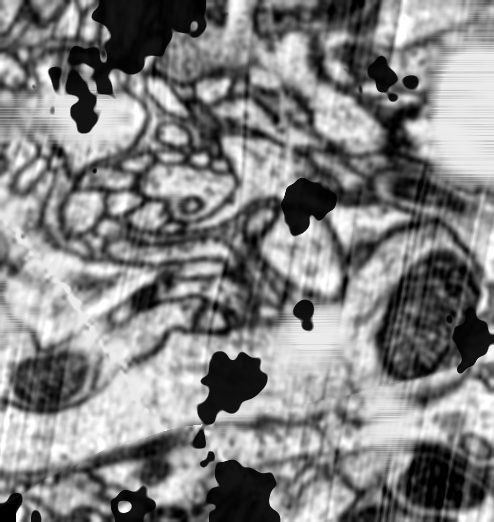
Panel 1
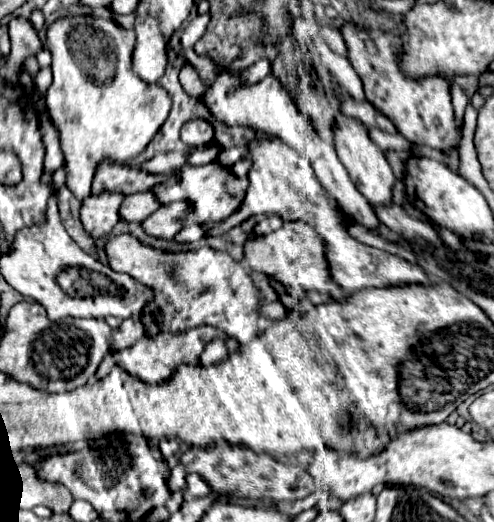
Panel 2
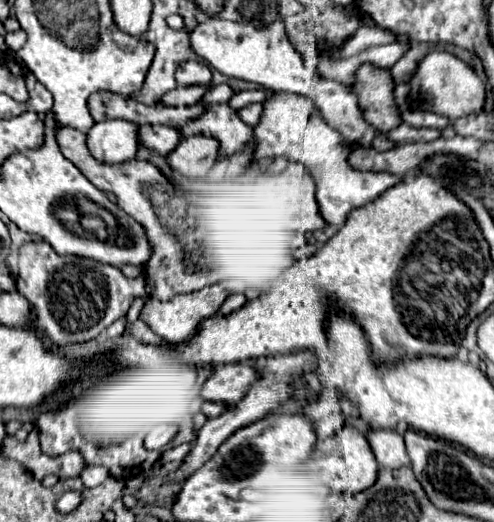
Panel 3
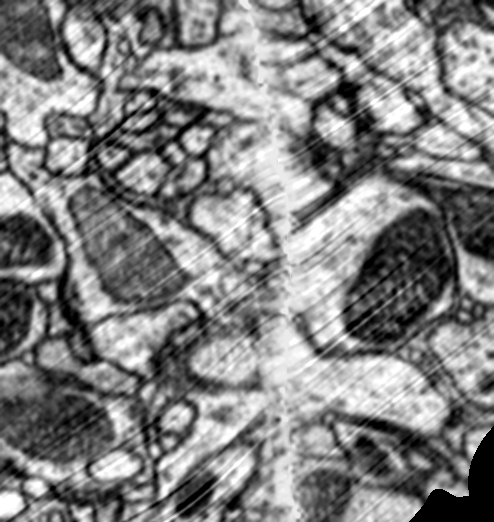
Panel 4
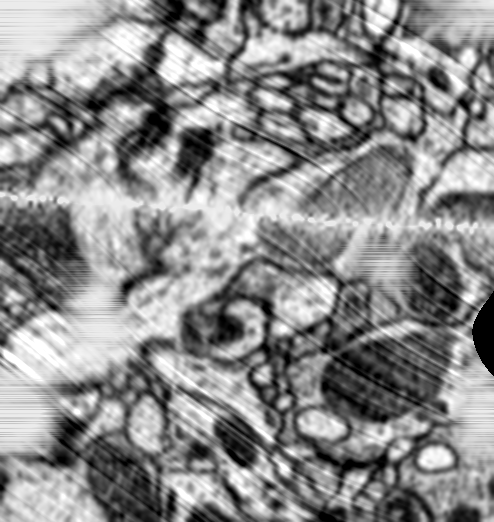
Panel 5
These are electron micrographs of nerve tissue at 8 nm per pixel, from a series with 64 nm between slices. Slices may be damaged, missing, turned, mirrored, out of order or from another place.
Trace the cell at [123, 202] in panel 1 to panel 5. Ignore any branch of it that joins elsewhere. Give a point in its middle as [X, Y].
[357, 114]

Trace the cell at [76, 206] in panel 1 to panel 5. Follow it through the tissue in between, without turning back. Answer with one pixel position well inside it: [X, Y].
[404, 116]

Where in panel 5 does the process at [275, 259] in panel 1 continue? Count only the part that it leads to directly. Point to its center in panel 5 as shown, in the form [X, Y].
[234, 165]

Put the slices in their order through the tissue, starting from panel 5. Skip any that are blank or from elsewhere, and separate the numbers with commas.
5, 4, 3, 2, 1

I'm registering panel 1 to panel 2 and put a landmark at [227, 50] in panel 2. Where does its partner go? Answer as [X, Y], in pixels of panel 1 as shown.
[186, 65]

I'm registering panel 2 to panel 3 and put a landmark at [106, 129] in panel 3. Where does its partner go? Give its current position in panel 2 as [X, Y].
[104, 196]

